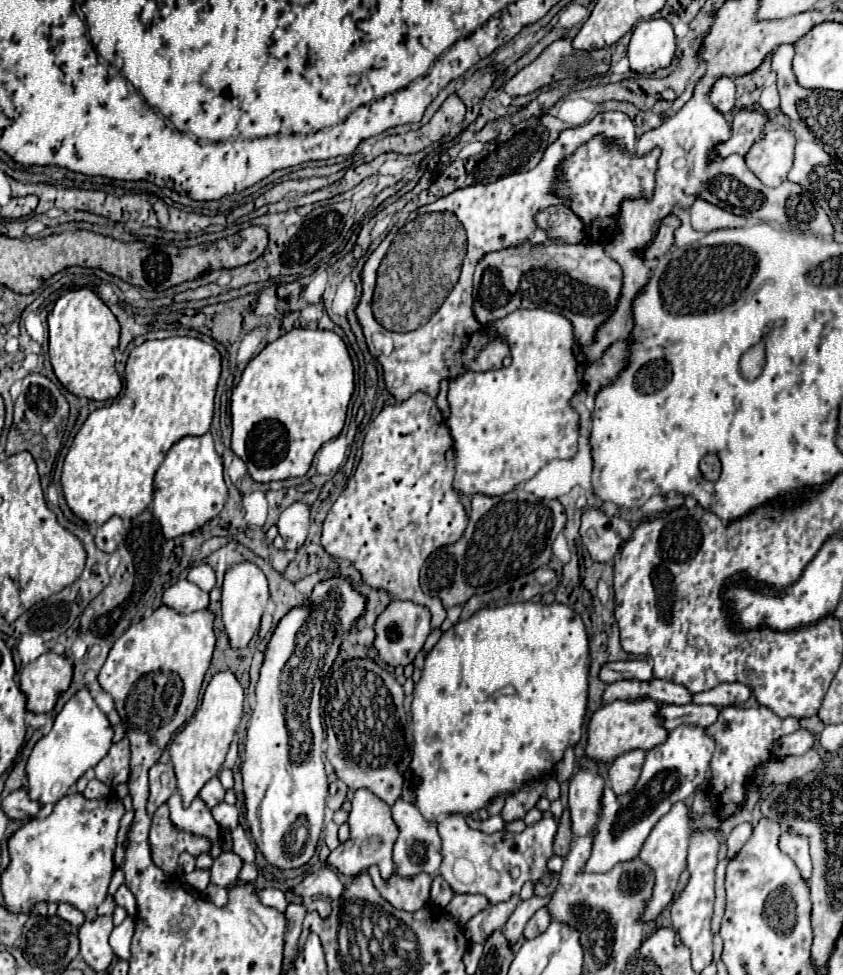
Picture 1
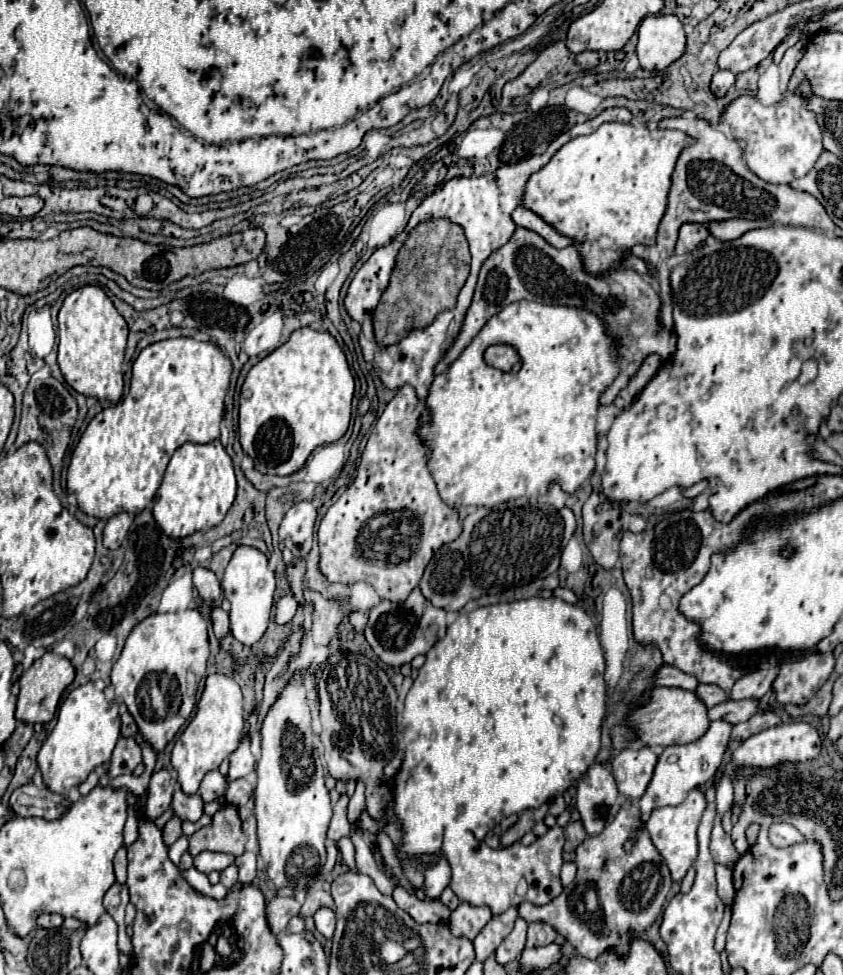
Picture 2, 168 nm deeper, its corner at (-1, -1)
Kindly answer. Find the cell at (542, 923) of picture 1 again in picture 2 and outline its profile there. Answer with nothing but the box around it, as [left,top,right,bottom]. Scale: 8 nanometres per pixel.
[527,923,557,947]

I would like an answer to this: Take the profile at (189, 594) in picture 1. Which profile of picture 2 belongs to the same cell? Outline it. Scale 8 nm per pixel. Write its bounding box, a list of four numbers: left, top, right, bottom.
[211,607,231,637]

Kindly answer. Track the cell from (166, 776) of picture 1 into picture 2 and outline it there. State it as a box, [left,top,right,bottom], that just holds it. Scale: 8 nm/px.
[145,769,176,819]

